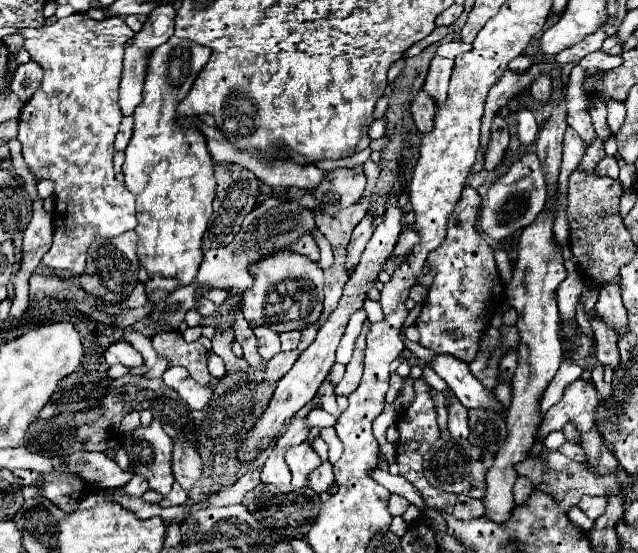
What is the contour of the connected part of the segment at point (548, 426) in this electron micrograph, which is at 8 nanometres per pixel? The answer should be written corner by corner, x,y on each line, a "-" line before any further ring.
577,379
565,389
563,399
547,411
537,431
537,441
543,443
551,431
561,431
565,423
573,423
579,433
587,433
595,427
595,405
599,405
597,389
591,383

